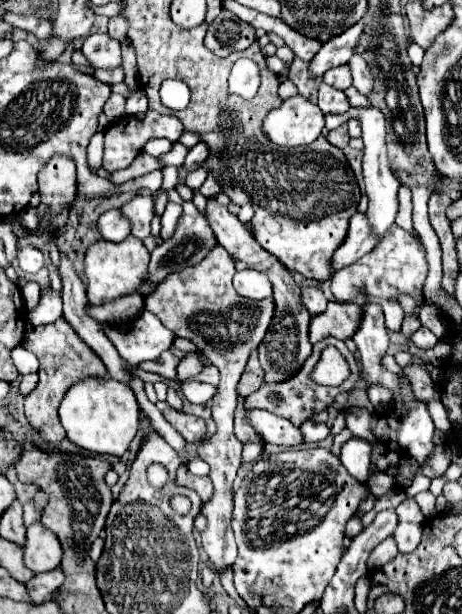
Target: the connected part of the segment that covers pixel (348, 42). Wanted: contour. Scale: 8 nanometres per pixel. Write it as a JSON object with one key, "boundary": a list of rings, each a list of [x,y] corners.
{"boundary":[[[355,24],[349,30],[345,30],[343,34],[333,36],[331,40],[327,40],[321,46],[321,50],[313,56],[313,60],[311,60],[311,72],[315,76],[321,76],[329,68],[347,64],[351,60],[351,56],[353,56],[353,48],[355,48],[361,32],[363,32],[363,24]]]}

